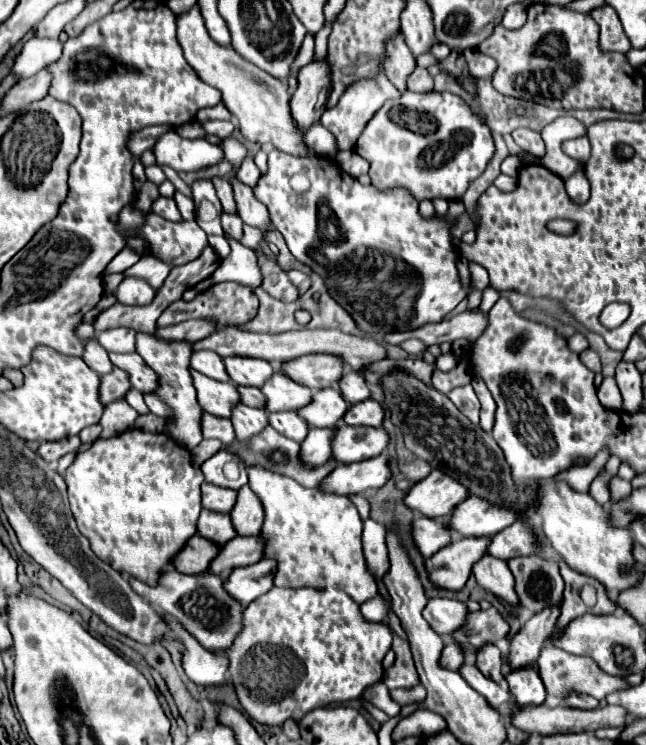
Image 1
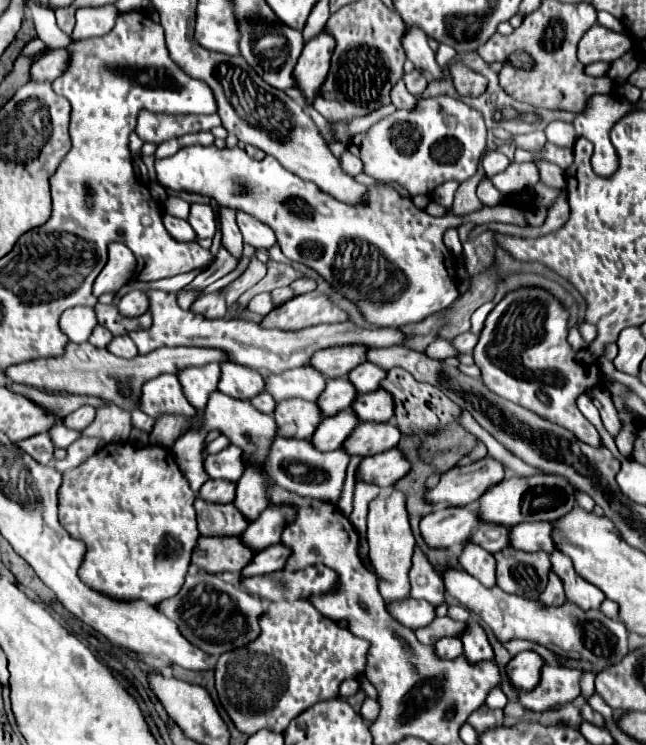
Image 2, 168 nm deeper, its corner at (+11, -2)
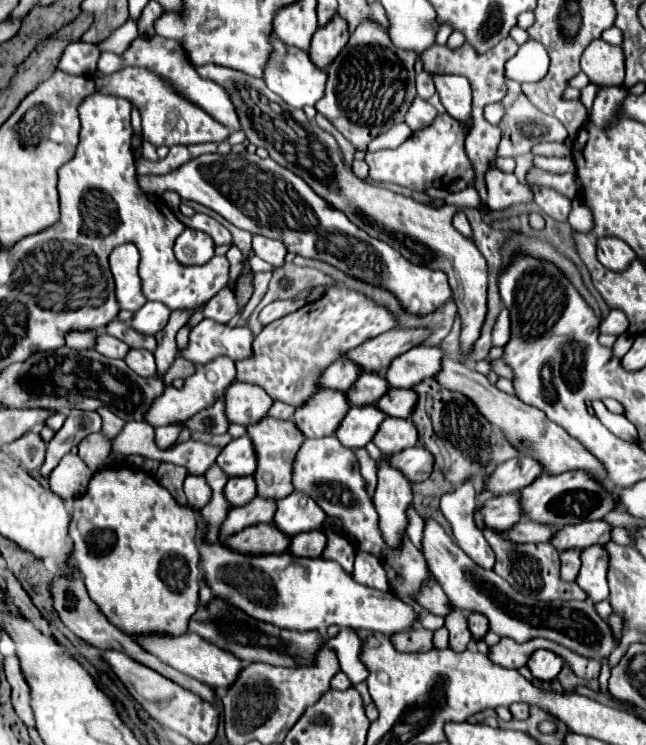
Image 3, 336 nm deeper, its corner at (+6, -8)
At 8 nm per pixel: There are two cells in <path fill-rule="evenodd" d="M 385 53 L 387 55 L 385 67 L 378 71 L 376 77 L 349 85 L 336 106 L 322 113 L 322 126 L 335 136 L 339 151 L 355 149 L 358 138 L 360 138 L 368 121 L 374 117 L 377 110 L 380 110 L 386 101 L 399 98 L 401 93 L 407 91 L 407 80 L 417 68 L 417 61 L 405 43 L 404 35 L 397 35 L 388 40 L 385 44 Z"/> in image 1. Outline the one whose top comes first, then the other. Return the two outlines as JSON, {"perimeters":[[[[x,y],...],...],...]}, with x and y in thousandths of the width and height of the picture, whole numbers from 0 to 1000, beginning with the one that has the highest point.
{"perimeters":[[[[615,47],[596,59],[596,71],[599,81],[596,81],[594,95],[601,107],[607,109],[608,117],[613,117],[619,125],[628,125],[630,107],[638,101],[638,97],[646,91],[646,82],[635,64],[625,55],[625,47]]],[[[588,93],[582,103],[540,114],[520,142],[498,152],[498,169],[519,183],[525,203],[546,201],[570,162],[579,157],[584,148],[588,148],[598,136],[618,132],[618,129],[621,129],[621,125],[613,117],[608,117],[607,109],[601,107],[594,93]]]]}

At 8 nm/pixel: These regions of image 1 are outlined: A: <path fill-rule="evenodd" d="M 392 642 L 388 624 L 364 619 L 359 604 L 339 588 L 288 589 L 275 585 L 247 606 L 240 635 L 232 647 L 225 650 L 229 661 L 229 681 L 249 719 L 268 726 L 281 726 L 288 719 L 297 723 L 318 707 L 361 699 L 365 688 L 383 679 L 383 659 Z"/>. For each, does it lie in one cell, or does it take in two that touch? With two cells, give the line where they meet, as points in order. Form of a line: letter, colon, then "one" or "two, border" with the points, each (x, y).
A: one

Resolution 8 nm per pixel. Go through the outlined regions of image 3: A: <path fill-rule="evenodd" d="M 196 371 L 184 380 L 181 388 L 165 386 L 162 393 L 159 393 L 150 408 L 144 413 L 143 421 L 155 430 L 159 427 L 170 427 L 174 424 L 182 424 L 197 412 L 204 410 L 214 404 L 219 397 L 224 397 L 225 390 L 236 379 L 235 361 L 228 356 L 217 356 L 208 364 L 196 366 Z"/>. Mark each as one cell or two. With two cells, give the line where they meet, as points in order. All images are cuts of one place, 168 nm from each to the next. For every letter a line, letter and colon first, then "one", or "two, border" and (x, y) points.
A: one

